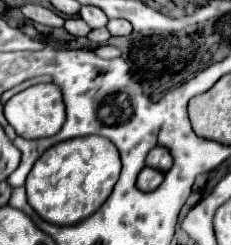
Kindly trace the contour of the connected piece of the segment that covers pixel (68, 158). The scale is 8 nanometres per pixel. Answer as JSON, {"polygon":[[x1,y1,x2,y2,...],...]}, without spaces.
{"polygon":[[98,135,76,137,50,147,32,167,26,179,30,207,48,223,74,225,94,215,110,197,120,175,118,149]]}

